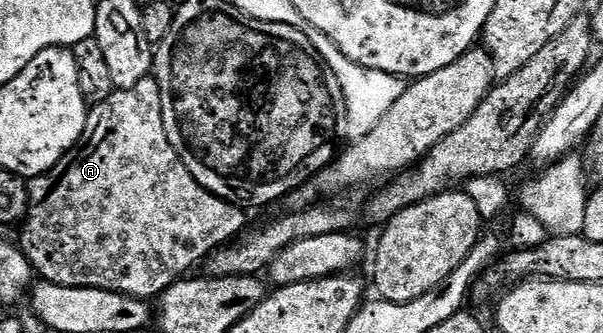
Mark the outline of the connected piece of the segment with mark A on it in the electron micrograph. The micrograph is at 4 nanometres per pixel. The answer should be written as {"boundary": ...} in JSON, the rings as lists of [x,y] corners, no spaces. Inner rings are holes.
{"boundary":[[[151,76],[141,80],[141,84],[133,84],[133,88],[116,90],[104,102],[95,102],[90,107],[87,116],[87,130],[79,137],[79,142],[60,160],[58,166],[54,166],[49,172],[30,179],[27,195],[31,205],[27,207],[27,217],[21,226],[21,229],[23,229],[21,249],[24,256],[31,262],[34,273],[42,281],[52,282],[58,286],[116,290],[122,294],[144,300],[158,299],[159,295],[167,289],[169,279],[172,276],[190,275],[194,271],[191,269],[198,262],[200,265],[220,246],[228,245],[232,240],[238,239],[248,229],[247,218],[243,215],[244,207],[234,202],[227,202],[216,194],[210,194],[201,184],[197,184],[197,180],[193,180],[189,168],[185,168],[183,159],[175,151],[173,144],[169,144],[169,136],[165,132],[165,116],[161,108],[161,88],[156,84],[154,77]]]}

